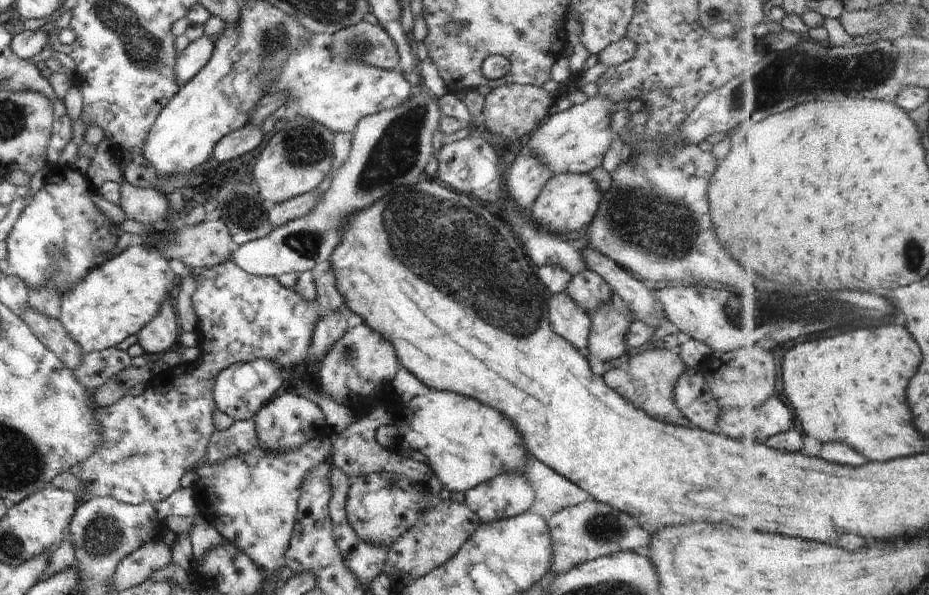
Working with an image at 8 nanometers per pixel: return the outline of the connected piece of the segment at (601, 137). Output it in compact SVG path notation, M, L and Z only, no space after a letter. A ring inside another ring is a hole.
M590 97L581 105L572 105L562 112L552 111L537 127L524 148L535 155L540 163L551 169L554 175L564 173L586 174L602 164L602 158L614 138L608 112L614 103L609 98Z

